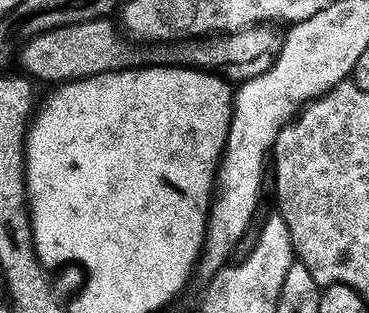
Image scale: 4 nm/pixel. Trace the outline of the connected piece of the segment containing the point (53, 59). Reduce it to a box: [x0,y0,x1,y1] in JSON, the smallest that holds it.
[19,18,133,85]

